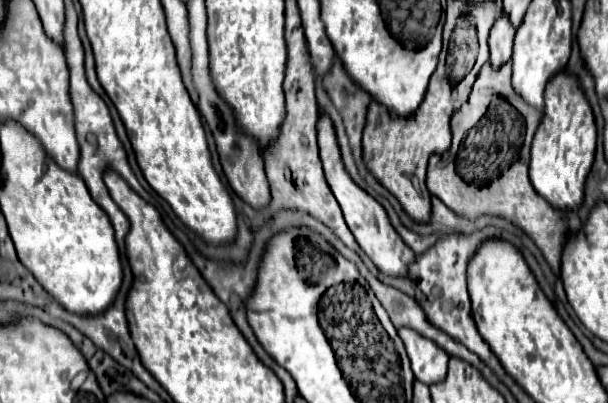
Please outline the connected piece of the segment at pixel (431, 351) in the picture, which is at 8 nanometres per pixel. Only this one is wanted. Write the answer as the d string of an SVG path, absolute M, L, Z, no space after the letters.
M399 329L399 337L405 343L407 355L411 359L411 369L417 381L425 385L445 381L449 355L443 349L439 349L433 341L421 337L413 329Z

